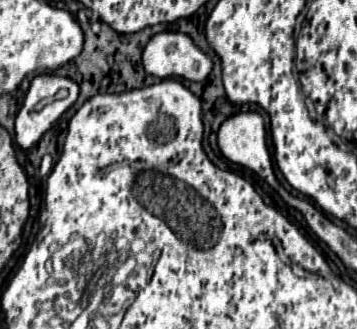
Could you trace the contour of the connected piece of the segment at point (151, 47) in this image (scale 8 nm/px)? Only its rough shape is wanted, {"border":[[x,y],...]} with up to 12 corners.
{"border":[[164,31],[144,47],[158,79],[204,81],[212,59],[184,33]]}

